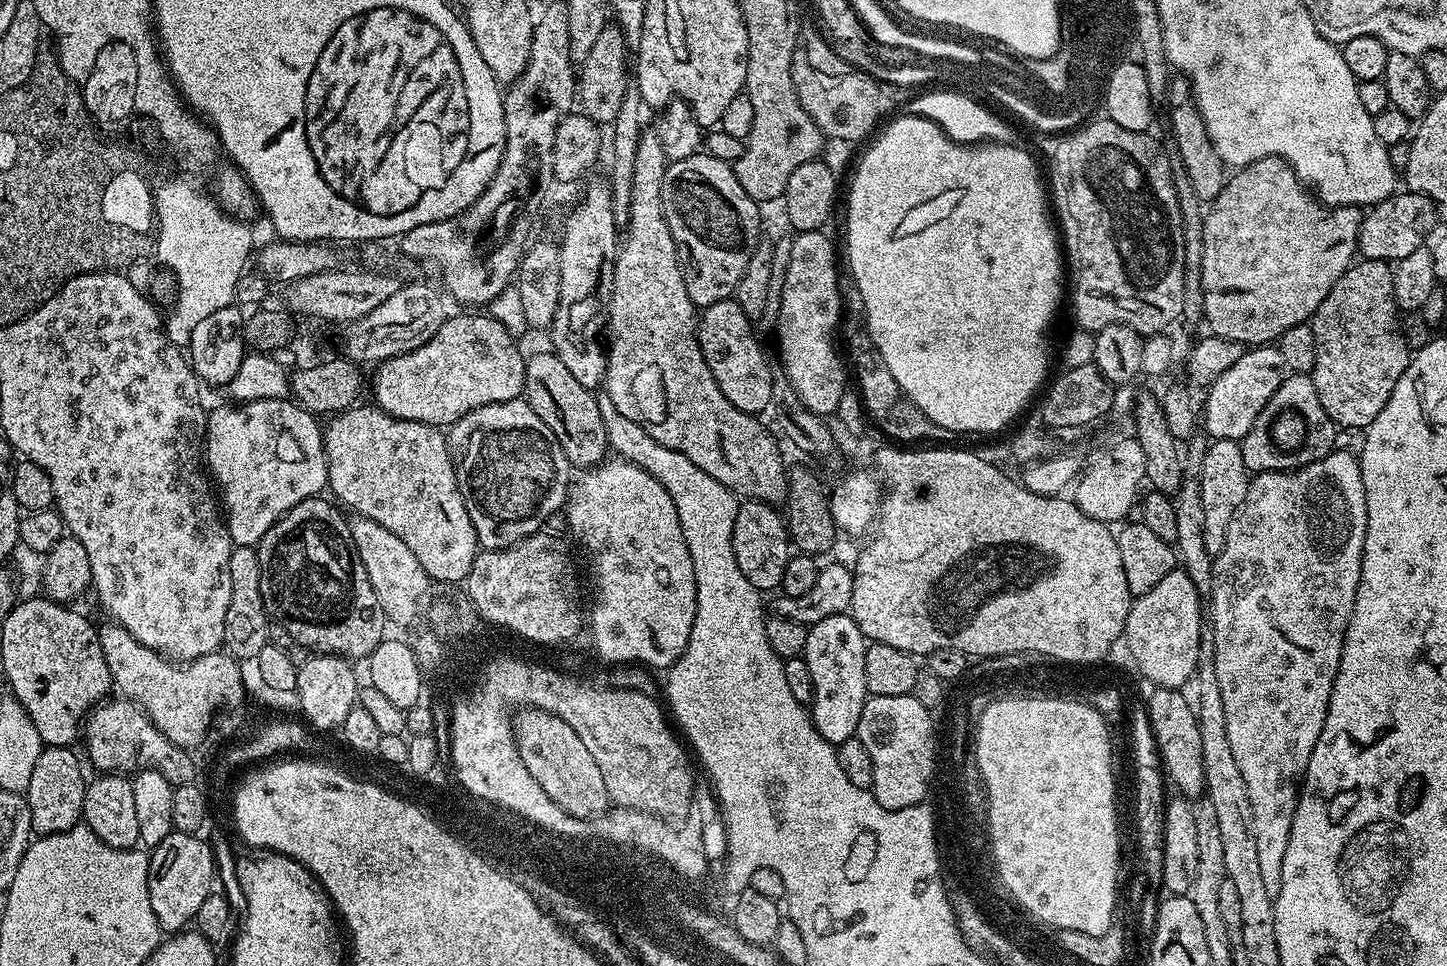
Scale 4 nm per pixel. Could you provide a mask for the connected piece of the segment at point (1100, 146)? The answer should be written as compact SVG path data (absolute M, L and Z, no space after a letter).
M1101 118L1087 122L1065 131L1063 134L1045 135L1040 148L1048 155L1046 176L1050 181L1050 200L1058 217L1058 228L1062 233L1062 248L1066 253L1066 268L1070 273L1070 292L1072 304L1076 307L1076 320L1081 329L1090 333L1102 331L1111 324L1125 324L1147 338L1163 333L1180 316L1184 308L1184 216L1180 213L1180 196L1176 193L1176 184L1172 181L1172 168L1164 157L1158 141L1148 132L1122 130L1118 122Z

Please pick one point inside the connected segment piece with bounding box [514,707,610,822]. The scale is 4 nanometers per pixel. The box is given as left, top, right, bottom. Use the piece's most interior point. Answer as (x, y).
(558, 759)

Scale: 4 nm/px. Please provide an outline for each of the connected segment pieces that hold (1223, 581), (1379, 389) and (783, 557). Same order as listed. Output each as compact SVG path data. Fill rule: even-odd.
M1333 450L1326 458L1318 462L1310 462L1301 468L1293 468L1291 472L1261 472L1253 475L1248 481L1246 498L1234 514L1230 522L1230 530L1226 530L1226 542L1212 565L1210 595L1212 619L1210 619L1210 625L1214 632L1214 666L1218 687L1221 690L1222 710L1225 711L1226 735L1230 738L1231 753L1234 754L1238 771L1242 774L1246 791L1250 796L1255 846L1258 849L1262 883L1265 884L1266 894L1270 894L1273 902L1278 898L1278 892L1282 890L1282 862L1286 858L1286 842L1290 842L1290 830L1298 803L1298 785L1303 781L1304 772L1308 769L1310 762L1310 754L1314 754L1318 734L1322 734L1322 726L1326 722L1326 710L1330 706L1330 694L1344 649L1344 635L1348 629L1358 594L1365 542L1366 490L1362 486L1360 461L1350 454Z
M1361 259L1347 268L1334 282L1330 294L1322 298L1318 310L1311 318L1316 343L1316 361L1310 374L1314 382L1314 390L1318 390L1318 402L1322 402L1322 410L1340 428L1367 429L1382 414L1386 402L1390 402L1390 394L1394 394L1394 386L1398 386L1398 378L1408 368L1410 349L1404 340L1402 316L1396 307L1394 298L1393 265L1386 260Z
M745 499L734 518L732 541L738 570L746 574L749 582L764 594L768 594L771 588L779 589L782 574L786 574L786 566L790 559L790 537L783 515L765 500Z

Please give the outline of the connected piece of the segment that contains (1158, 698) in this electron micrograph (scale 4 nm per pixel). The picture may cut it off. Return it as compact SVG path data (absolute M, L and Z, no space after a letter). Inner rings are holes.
M1153 687L1152 693L1146 696L1146 707L1148 709L1149 722L1152 723L1153 736L1157 742L1157 750L1160 752L1160 763L1163 767L1163 775L1177 788L1181 797L1189 801L1196 802L1205 795L1205 784L1203 774L1203 754L1201 731L1197 718L1190 711L1189 704L1186 703L1182 691L1179 688L1159 688Z

